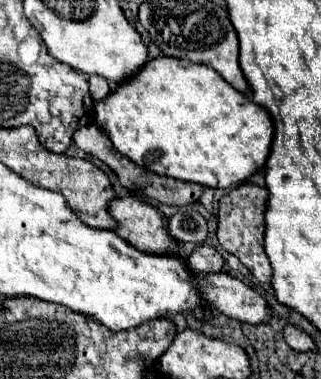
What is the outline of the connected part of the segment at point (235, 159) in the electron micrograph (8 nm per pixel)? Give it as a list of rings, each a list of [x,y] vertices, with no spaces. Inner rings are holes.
[[[175,57],[151,59],[133,79],[119,85],[107,101],[95,103],[95,121],[103,125],[115,149],[137,165],[159,175],[213,189],[225,189],[251,179],[265,167],[273,141],[273,121],[261,105],[233,89],[215,69]]]

